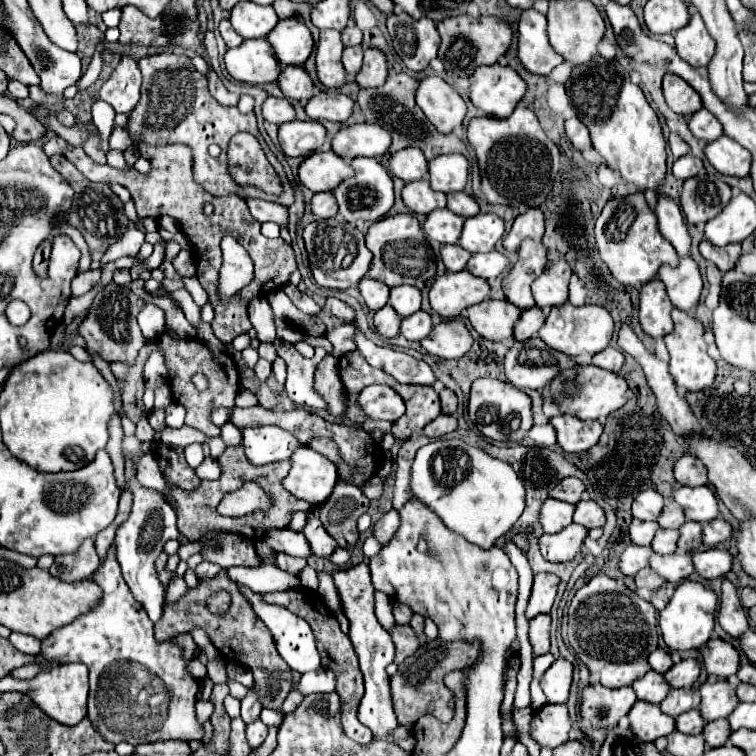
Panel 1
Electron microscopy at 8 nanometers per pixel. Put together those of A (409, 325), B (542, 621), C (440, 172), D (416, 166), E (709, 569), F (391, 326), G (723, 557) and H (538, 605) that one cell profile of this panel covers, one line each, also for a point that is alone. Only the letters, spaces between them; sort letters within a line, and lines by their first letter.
A
B
C
D
E G
F
H

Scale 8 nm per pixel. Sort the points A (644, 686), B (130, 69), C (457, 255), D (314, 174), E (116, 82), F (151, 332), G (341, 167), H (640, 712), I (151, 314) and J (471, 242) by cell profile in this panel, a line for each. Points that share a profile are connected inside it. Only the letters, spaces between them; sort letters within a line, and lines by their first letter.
A
B E
C
D G
F I
H
J

